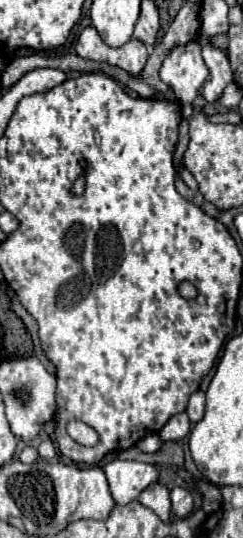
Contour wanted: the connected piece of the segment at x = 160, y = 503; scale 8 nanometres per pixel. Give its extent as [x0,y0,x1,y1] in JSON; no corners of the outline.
[139,483,171,521]

